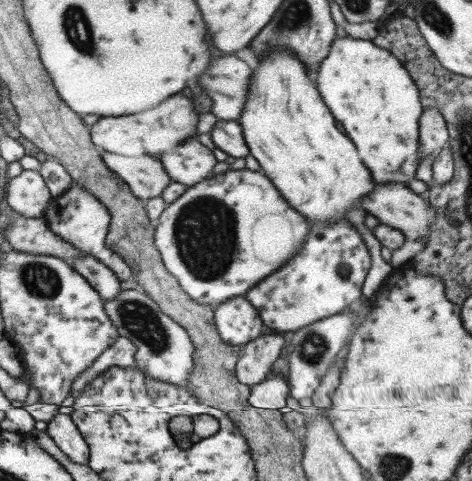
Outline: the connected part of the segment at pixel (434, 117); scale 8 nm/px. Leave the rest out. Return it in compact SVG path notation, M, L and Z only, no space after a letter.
M426 107L420 115L419 126L420 162L434 151L440 152L449 144L449 133L444 115L438 107Z

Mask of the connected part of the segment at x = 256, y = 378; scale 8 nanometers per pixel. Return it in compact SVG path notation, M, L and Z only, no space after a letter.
M275 332L260 335L259 338L243 345L236 364L238 381L250 388L263 382L272 374L273 362L280 357L284 344L286 342L283 336Z

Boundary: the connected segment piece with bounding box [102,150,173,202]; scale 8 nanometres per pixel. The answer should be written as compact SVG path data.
M102 150L102 159L110 170L128 184L134 196L144 202L160 196L173 181L162 161L156 157L140 156L132 159Z

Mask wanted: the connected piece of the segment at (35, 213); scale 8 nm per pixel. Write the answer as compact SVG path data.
M24 169L6 186L6 200L16 214L42 218L53 196L37 170Z

